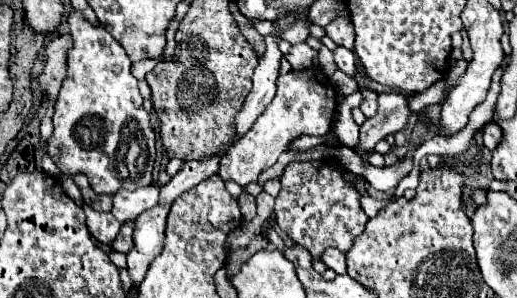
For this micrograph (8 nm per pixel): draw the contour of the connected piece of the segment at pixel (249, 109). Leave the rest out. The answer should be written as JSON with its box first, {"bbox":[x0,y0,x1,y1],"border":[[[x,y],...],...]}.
{"bbox":[231,37,281,143],"border":[[[265,37],[267,51],[259,59],[259,65],[253,73],[253,89],[245,97],[239,115],[235,115],[235,139],[231,143],[237,143],[253,127],[255,119],[265,111],[265,107],[275,97],[275,81],[279,77],[279,61],[281,61],[277,41],[279,37]]]}

